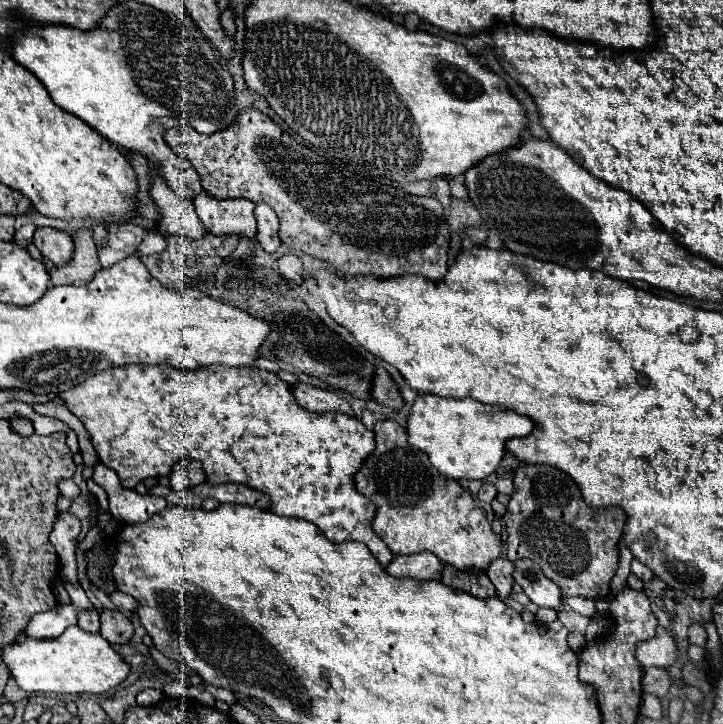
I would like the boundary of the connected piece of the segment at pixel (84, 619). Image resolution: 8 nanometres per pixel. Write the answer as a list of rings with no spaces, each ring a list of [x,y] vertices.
[[[91,608],[89,612],[83,610],[83,612],[79,614],[77,624],[79,624],[83,630],[87,630],[87,632],[99,632],[99,612],[97,612],[95,608]]]

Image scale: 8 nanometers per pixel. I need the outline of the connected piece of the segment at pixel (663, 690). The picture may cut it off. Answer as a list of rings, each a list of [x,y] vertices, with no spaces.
[[[647,668],[643,674],[643,690],[651,690],[659,698],[667,696],[671,688],[671,676],[665,668]]]

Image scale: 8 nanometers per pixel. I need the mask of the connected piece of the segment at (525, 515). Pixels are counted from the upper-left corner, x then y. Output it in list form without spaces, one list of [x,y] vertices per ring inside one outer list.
[[[521,464],[513,480],[515,492],[507,504],[503,526],[507,532],[507,558],[531,558],[553,580],[563,596],[603,600],[619,562],[619,538],[625,526],[621,506],[591,508],[569,474],[547,464]]]

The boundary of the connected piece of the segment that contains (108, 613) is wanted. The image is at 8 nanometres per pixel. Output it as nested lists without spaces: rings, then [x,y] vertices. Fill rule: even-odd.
[[[103,610],[101,636],[105,636],[111,644],[127,644],[133,636],[133,624],[119,610]]]

